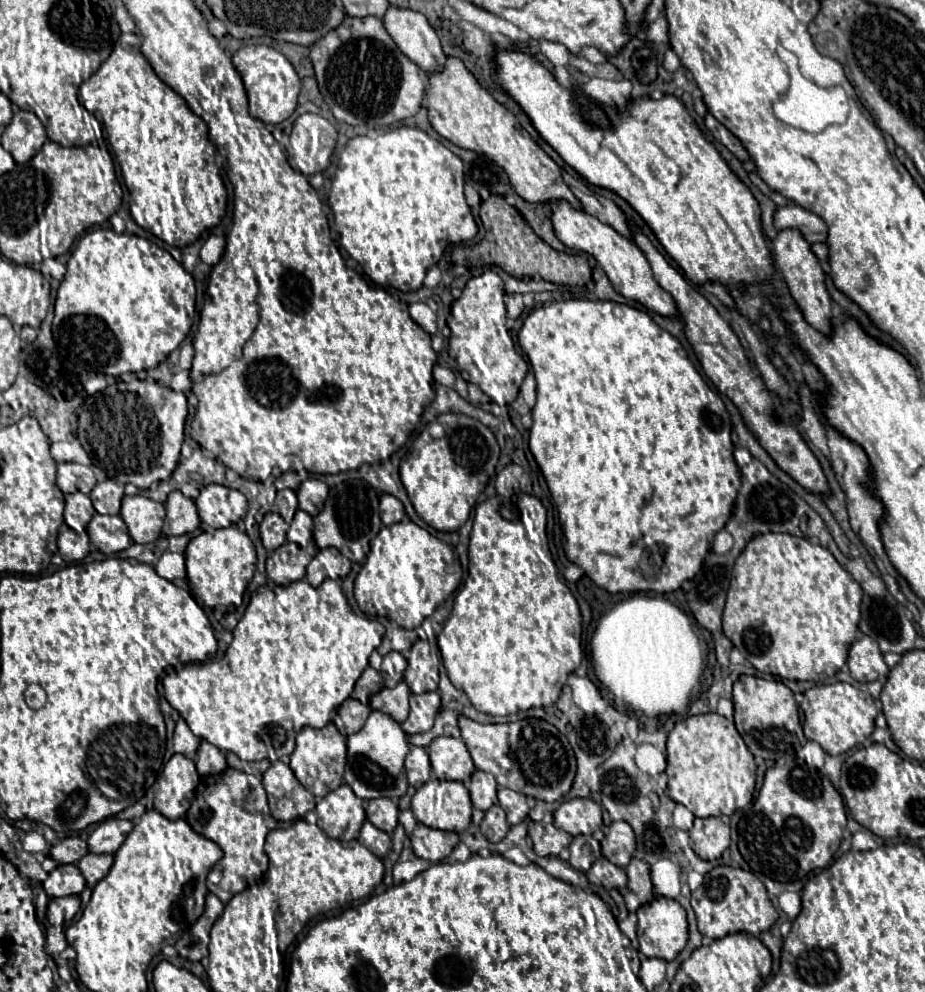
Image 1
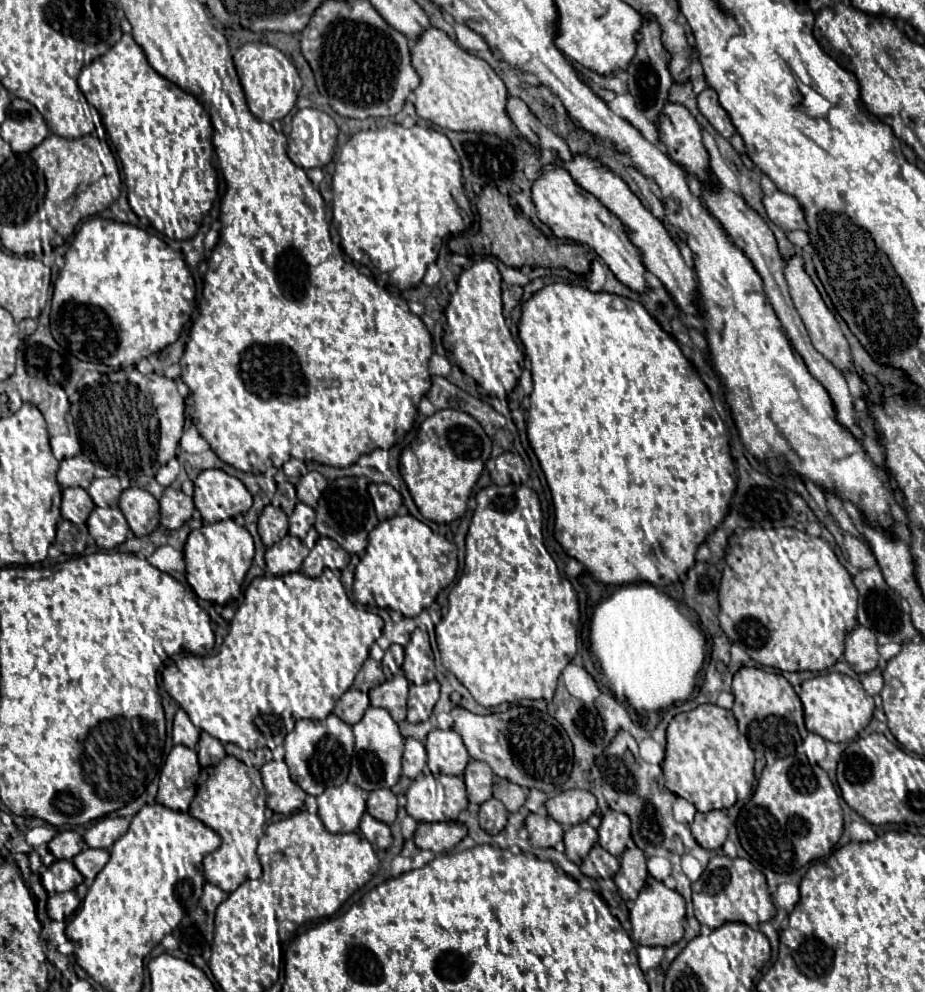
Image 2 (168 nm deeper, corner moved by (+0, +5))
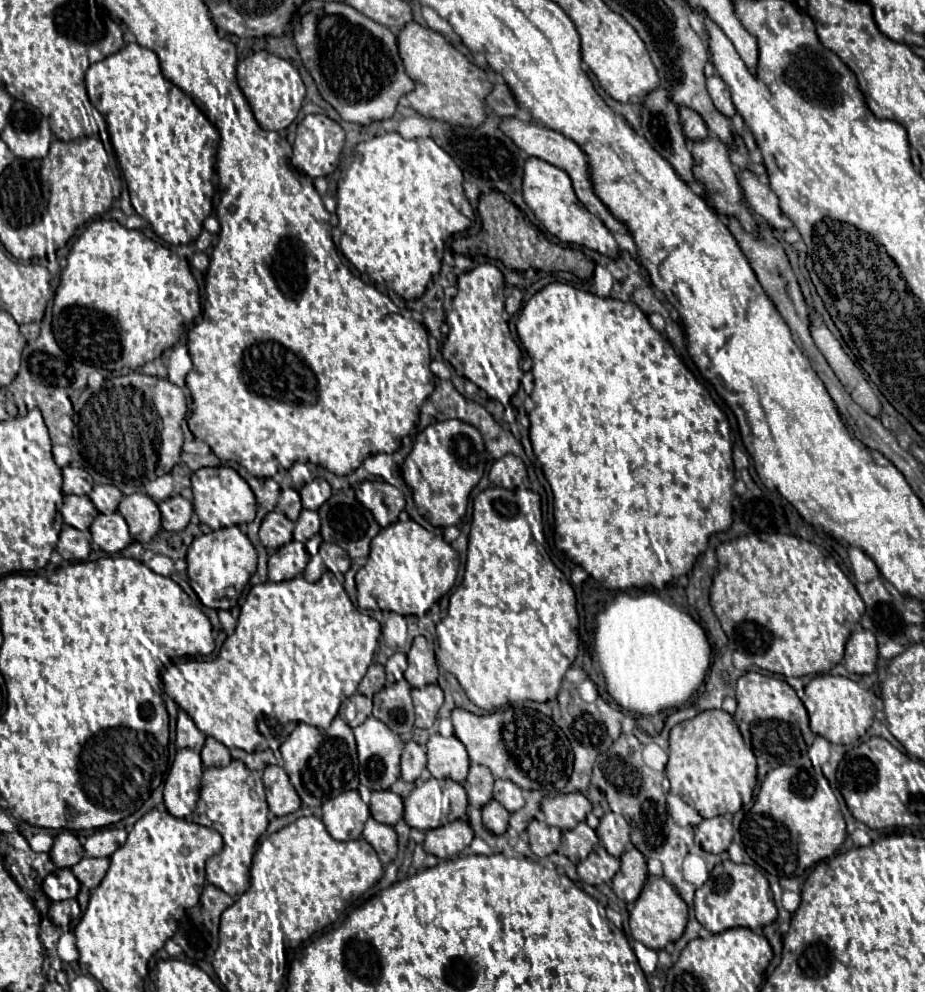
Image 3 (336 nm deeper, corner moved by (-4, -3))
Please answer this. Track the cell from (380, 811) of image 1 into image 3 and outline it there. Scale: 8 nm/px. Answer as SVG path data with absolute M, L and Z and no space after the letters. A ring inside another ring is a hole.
M391 790L373 792L369 808L371 808L371 816L377 822L383 822L389 826L395 826L397 820L403 816L403 800L401 800L401 796L393 794Z

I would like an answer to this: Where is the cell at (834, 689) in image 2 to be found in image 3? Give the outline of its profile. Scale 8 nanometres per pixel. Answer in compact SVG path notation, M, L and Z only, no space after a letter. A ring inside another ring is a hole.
M821 674L815 676L807 686L805 686L805 708L811 718L811 730L831 744L855 744L859 742L867 728L873 724L875 718L875 694L863 688L861 684L845 678L845 676L831 676L831 674Z

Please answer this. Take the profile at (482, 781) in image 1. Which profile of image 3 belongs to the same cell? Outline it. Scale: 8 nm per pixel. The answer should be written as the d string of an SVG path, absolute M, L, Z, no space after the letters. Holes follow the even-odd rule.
M471 764L469 776L463 782L469 796L469 804L473 808L483 808L485 804L489 804L493 798L493 784L495 784L495 778L485 766Z

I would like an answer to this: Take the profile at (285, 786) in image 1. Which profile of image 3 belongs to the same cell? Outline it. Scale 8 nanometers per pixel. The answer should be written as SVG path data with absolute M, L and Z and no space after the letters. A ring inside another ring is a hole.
M267 766L263 772L263 784L269 810L275 816L287 816L301 808L301 798L297 796L287 772L281 766Z

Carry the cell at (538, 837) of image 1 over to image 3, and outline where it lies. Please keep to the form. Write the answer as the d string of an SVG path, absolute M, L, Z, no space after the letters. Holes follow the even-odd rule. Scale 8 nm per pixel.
M531 820L527 826L527 834L529 834L531 852L539 858L557 852L559 844L561 844L561 830L555 826L549 826L545 822Z

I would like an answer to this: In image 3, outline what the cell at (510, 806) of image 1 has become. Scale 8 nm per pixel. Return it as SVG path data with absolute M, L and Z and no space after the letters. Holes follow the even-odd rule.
M497 780L495 790L493 790L493 798L499 804L503 804L509 812L515 812L525 806L523 790L519 786L515 786L511 780Z

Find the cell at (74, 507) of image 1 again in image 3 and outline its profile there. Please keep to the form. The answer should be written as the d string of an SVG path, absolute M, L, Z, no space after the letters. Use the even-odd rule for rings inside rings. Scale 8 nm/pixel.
M65 496L65 504L61 508L65 524L77 528L77 530L89 530L91 522L97 518L97 508L87 496Z

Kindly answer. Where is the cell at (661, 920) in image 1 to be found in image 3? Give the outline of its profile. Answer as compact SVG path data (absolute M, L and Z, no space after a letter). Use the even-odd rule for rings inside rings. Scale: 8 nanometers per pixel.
M649 876L629 916L631 936L643 942L647 948L663 950L669 942L677 942L683 936L685 924L687 924L687 904L683 902L683 898L675 892L675 888L665 878Z

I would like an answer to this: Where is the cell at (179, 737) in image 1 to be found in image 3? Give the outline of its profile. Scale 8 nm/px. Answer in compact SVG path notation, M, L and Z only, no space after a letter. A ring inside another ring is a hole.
M179 710L177 718L177 746L179 748L191 748L193 752L201 752L205 744L205 734L191 722L191 718Z

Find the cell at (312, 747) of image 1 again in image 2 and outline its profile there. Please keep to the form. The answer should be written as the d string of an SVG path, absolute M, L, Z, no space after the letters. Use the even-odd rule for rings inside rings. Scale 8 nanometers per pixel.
M329 714L325 720L299 720L291 734L287 734L285 762L289 766L291 780L299 784L307 794L319 796L329 786L341 786L349 776L351 756L353 756L353 732L351 726L345 724L335 714Z

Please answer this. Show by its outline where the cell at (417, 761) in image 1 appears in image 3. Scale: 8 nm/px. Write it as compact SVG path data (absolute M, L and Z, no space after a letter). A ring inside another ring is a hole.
M407 742L401 754L401 778L405 782L415 782L419 780L425 768L427 768L425 750L417 742Z

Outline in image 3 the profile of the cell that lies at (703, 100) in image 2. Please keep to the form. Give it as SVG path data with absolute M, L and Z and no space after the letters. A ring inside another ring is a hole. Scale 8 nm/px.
M711 76L707 80L707 92L715 104L715 108L727 116L727 118L733 118L735 116L735 106L731 102L731 94L729 94L729 88L727 84L719 78L719 76Z

